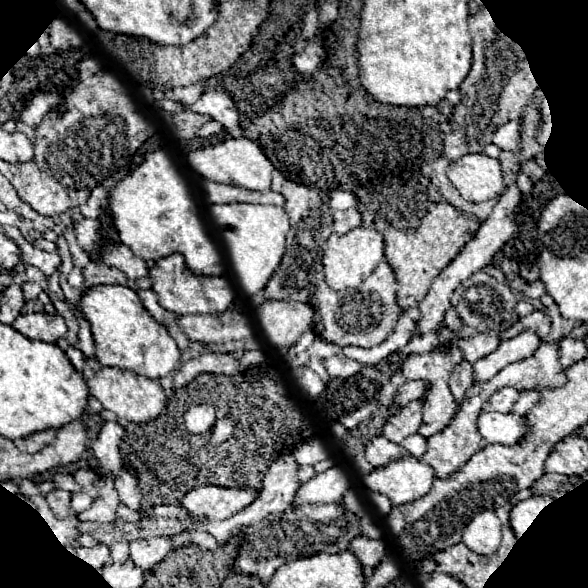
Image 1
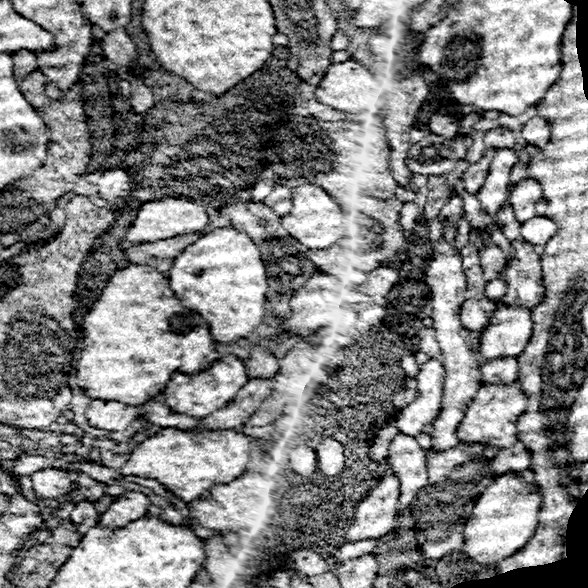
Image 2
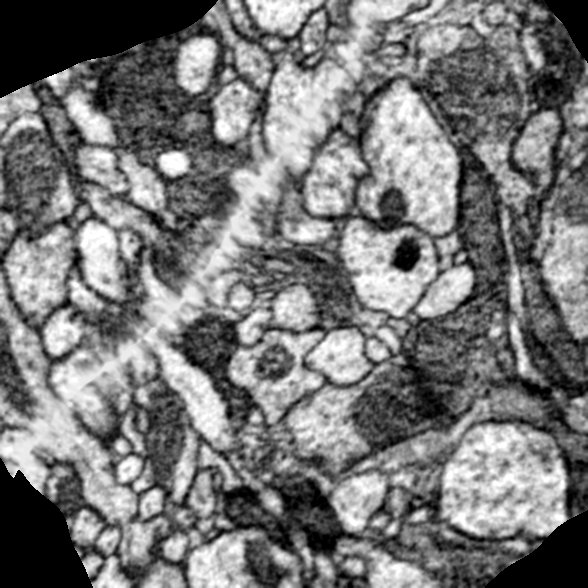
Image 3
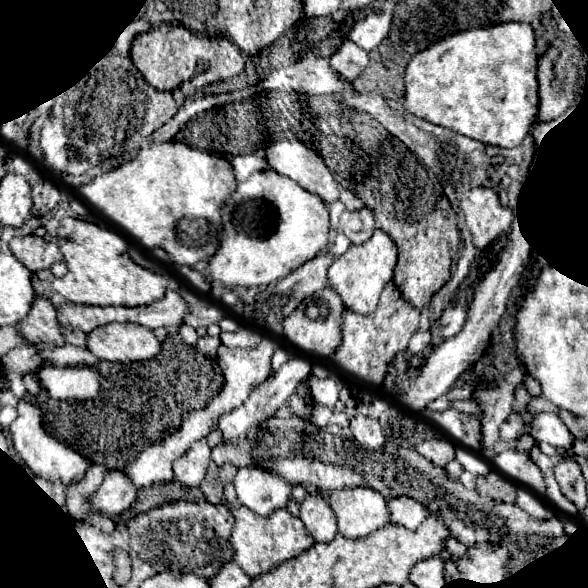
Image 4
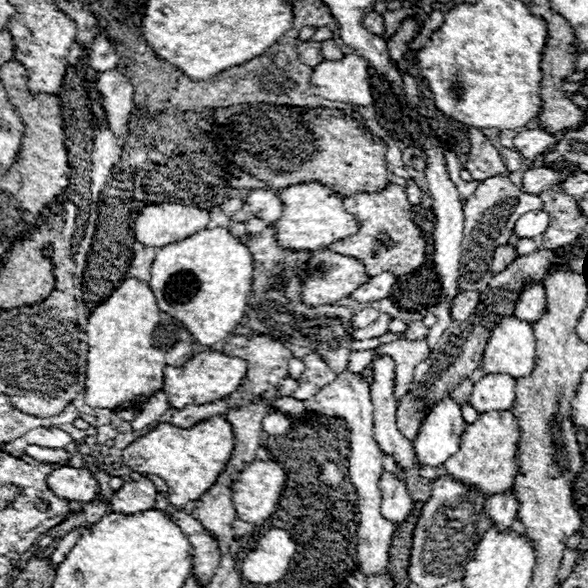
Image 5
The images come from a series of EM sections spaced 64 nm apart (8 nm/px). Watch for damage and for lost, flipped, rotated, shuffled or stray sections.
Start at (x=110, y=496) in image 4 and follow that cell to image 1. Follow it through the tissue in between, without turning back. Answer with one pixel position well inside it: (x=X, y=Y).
(x=125, y=576)

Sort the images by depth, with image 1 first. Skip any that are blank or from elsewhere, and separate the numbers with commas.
1, 2, 3, 5, 4

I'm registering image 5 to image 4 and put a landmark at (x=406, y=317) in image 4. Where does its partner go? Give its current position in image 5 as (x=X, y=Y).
(x=383, y=193)

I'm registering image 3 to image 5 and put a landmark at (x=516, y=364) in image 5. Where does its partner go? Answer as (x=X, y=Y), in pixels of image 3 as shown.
(x=57, y=370)

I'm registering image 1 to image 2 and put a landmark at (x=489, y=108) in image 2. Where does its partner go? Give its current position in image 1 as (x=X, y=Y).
(x=550, y=297)

